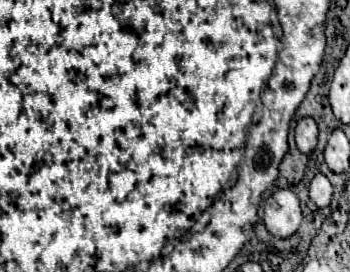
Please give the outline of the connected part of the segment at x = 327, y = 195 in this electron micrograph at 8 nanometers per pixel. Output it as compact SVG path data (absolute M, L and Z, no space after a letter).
M317 173L309 185L309 197L311 201L323 209L331 203L331 197L333 197L333 187L329 183L329 179L323 175L323 173Z

